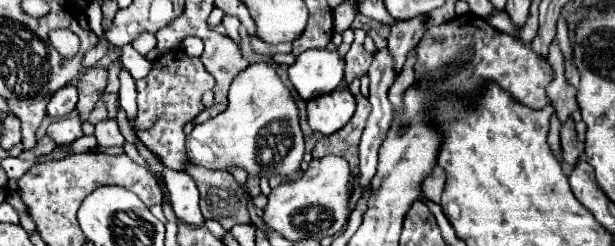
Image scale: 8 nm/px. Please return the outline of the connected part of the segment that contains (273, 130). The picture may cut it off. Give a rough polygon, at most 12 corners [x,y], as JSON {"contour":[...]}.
{"contour":[[268,62],[240,72],[220,116],[196,124],[188,160],[260,176],[300,170],[298,110]]}

